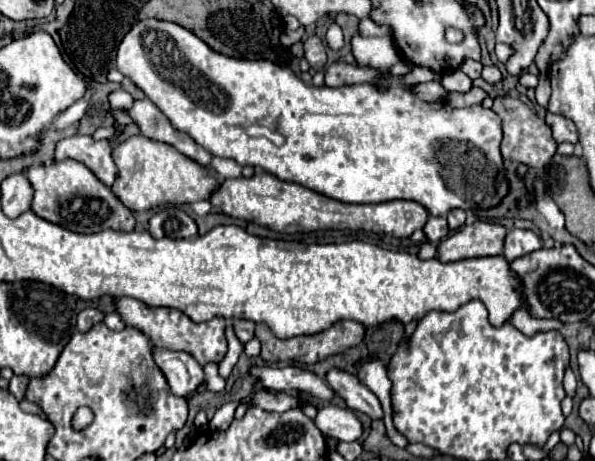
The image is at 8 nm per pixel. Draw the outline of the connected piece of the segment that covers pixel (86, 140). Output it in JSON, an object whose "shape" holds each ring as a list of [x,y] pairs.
{"shape":[[[74,135],[74,137],[62,139],[56,145],[56,161],[64,161],[64,159],[76,159],[84,163],[108,187],[118,177],[116,165],[112,161],[112,147],[108,139],[96,141],[86,135]]]}

